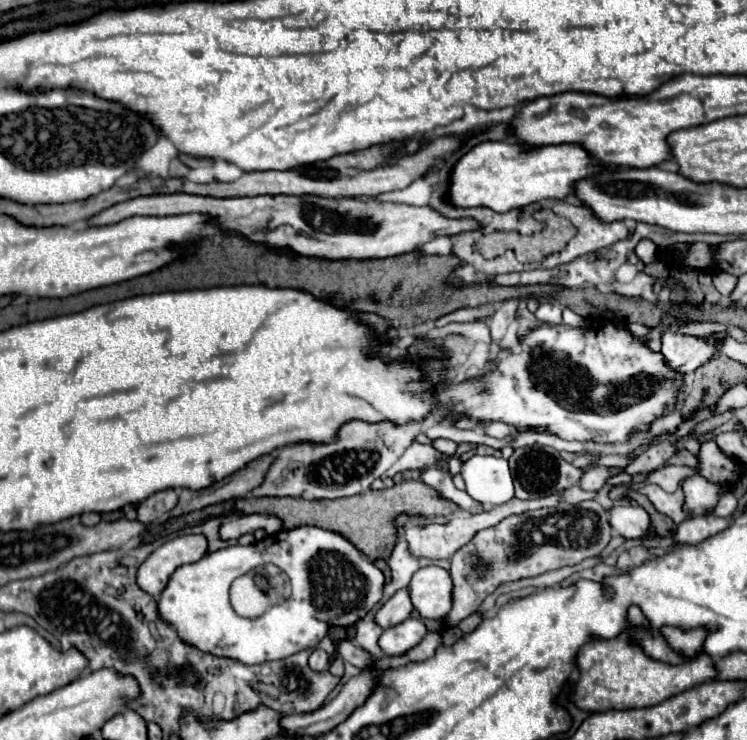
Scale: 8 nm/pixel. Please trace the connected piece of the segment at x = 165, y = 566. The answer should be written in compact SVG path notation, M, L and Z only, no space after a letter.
M182 535L158 547L138 569L138 585L156 599L168 585L170 575L186 565L196 563L208 553L208 539L204 535Z

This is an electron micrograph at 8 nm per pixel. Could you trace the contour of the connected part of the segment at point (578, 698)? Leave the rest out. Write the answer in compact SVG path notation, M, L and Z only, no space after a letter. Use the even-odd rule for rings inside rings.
M664 627L662 629L666 641L672 649L682 651L686 657L694 657L682 665L668 665L662 661L650 659L640 647L630 645L630 633L622 633L614 639L590 641L578 653L578 671L580 681L576 683L574 703L584 711L610 711L610 709L634 709L634 707L652 707L662 703L664 699L678 695L698 683L704 683L716 675L712 667L712 659L702 653L702 643L706 637L704 629L692 629L684 633L682 629Z

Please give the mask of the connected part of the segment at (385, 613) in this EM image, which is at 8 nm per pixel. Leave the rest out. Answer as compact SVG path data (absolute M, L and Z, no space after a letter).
M404 587L382 605L382 609L376 613L376 623L382 629L388 629L408 619L412 611L414 611L414 605L410 601L410 589Z

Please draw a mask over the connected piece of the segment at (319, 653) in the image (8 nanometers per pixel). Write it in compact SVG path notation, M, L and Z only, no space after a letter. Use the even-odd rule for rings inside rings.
M314 649L310 659L308 659L308 665L312 671L318 671L318 673L324 673L328 671L328 665L330 665L330 657L326 655L326 651L322 649Z

